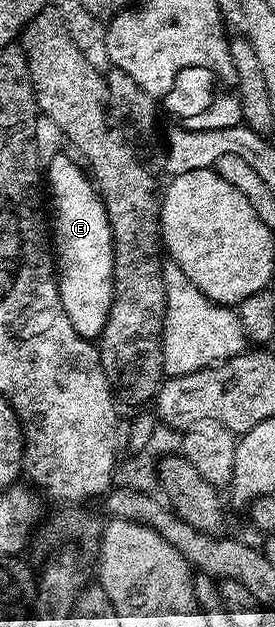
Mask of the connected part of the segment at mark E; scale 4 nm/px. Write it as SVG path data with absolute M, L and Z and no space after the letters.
M55 154L51 163L45 166L45 186L51 189L49 202L55 205L55 222L53 218L53 258L57 263L59 295L65 308L65 316L69 316L69 324L77 328L83 338L98 339L105 328L105 320L111 307L111 277L113 276L113 240L107 213L103 207L95 183L88 171L74 157L67 154Z

